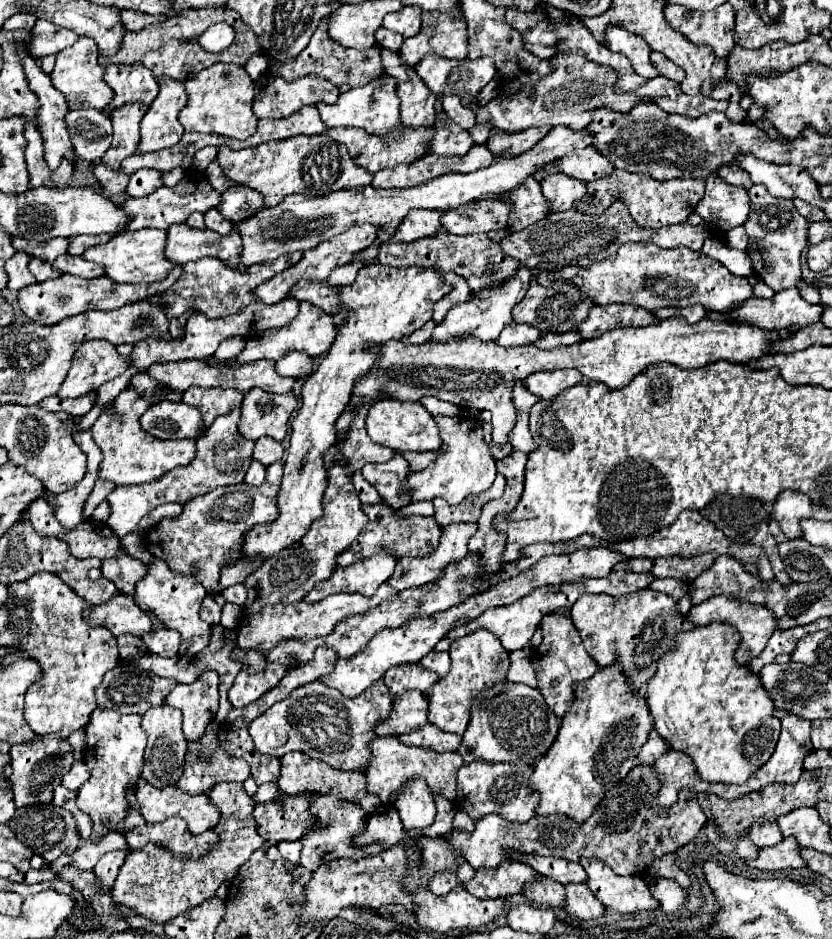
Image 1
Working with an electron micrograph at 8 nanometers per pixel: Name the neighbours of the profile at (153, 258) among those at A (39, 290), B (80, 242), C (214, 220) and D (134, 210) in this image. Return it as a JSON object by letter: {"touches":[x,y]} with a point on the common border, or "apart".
{"A":{"touches":[139,282]},"B":{"touches":[95,245]},"C":"apart","D":{"touches":[146,227]}}

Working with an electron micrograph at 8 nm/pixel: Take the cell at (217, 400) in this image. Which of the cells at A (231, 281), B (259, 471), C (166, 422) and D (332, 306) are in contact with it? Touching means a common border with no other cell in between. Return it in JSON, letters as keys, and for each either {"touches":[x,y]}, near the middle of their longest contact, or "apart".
{"A":"apart","B":"apart","C":{"touches":[198,409]},"D":"apart"}

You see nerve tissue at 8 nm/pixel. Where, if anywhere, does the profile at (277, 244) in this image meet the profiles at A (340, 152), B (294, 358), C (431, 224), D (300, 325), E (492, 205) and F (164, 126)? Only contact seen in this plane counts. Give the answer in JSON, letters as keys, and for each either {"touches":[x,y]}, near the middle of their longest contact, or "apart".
{"A":{"touches":[346,188]},"B":"apart","C":{"touches":[414,209]},"D":"apart","E":{"touches":[475,201]},"F":"apart"}

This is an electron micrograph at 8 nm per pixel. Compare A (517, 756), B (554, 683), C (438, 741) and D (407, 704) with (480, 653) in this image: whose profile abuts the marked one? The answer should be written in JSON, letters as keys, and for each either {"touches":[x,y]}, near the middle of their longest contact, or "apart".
{"A":{"touches":[469,718]},"B":"apart","C":{"touches":[444,730]},"D":{"touches":[428,708]}}

